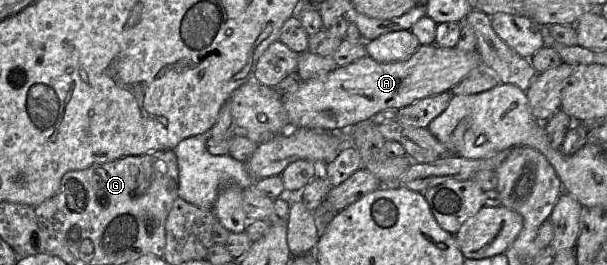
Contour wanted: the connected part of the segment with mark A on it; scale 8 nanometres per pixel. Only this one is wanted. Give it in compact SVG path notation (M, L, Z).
M420 45L408 59L379 63L369 56L338 66L318 78L303 81L299 89L282 96L290 128L333 131L367 121L386 109L399 110L423 98L451 89L482 65L478 52Z

